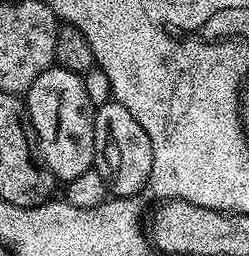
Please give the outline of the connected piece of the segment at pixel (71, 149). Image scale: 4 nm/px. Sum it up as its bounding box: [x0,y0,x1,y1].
[23,65,95,181]

